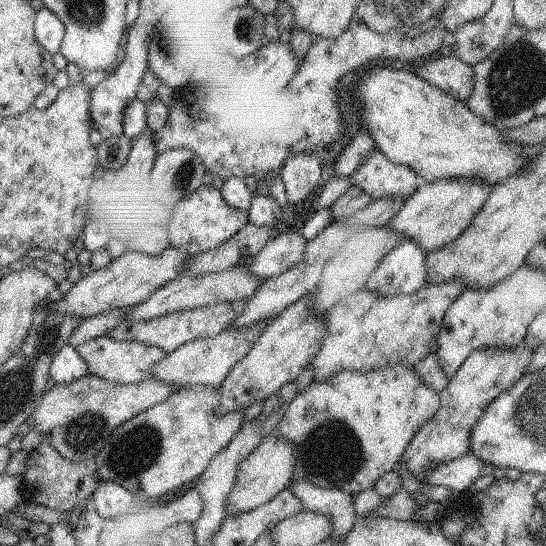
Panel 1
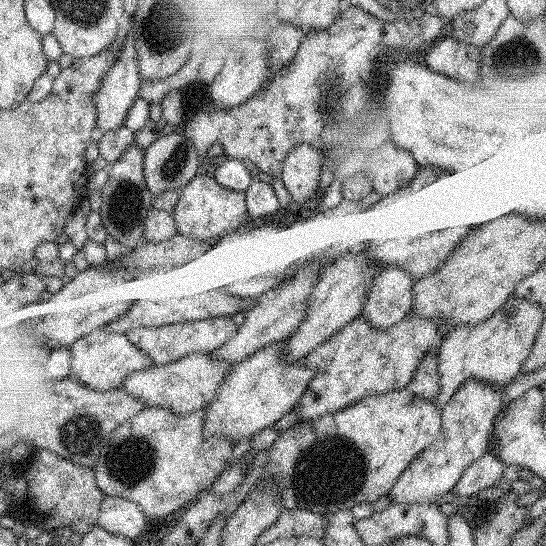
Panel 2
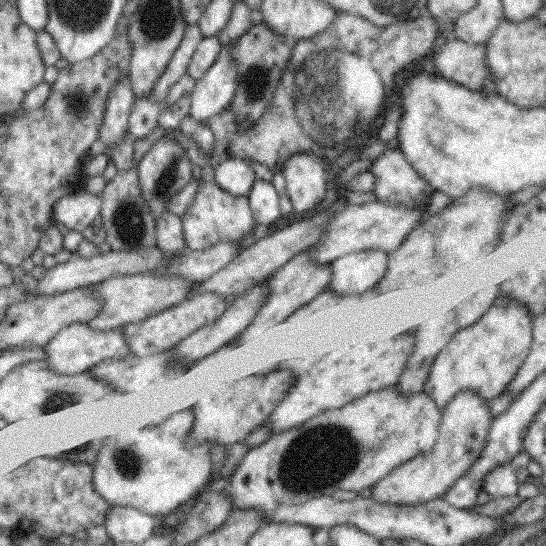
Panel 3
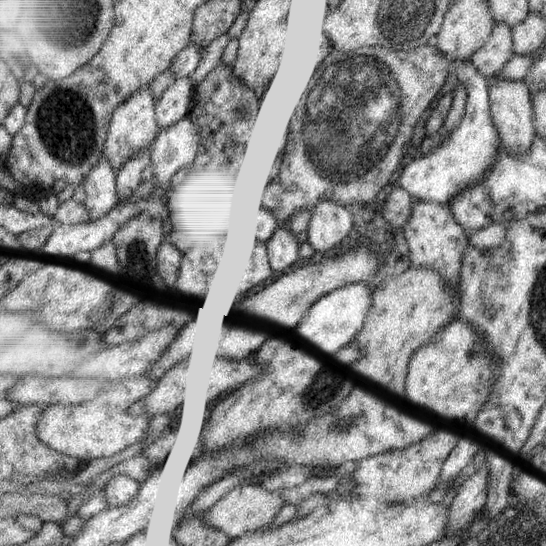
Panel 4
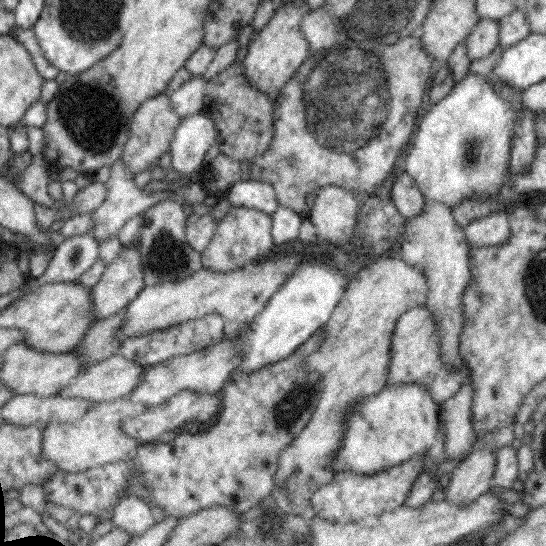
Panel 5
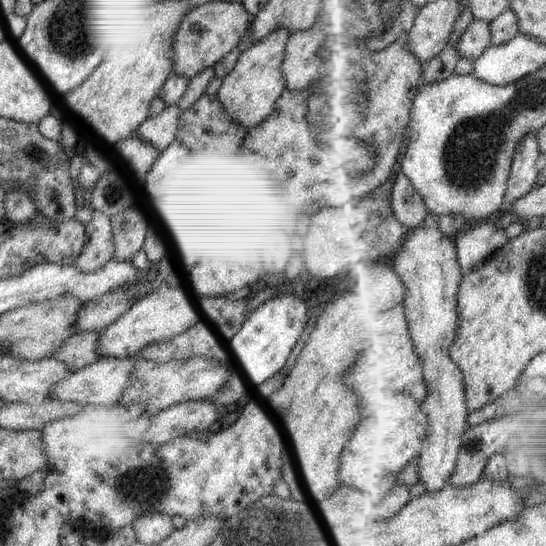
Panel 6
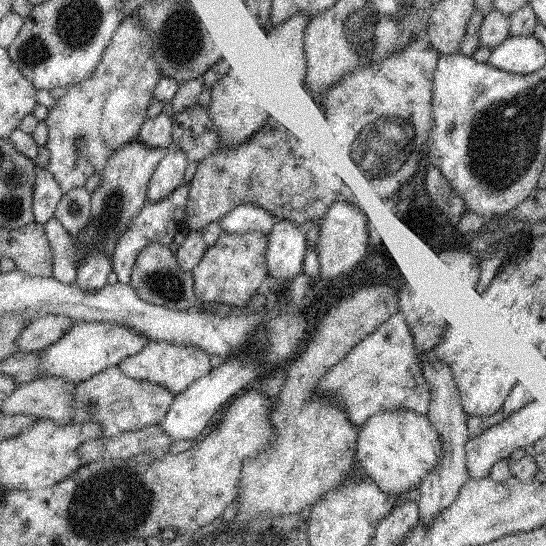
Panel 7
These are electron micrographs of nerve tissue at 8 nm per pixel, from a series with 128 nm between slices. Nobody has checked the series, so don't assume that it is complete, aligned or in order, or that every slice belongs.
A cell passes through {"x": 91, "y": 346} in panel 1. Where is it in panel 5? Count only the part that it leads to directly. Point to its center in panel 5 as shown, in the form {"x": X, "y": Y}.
{"x": 27, "y": 372}

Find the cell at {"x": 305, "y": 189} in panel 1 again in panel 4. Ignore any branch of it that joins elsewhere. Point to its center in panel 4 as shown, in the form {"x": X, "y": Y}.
{"x": 329, "y": 225}

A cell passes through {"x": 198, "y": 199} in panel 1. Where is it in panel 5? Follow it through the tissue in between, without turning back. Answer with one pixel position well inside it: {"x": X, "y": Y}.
{"x": 244, "y": 235}

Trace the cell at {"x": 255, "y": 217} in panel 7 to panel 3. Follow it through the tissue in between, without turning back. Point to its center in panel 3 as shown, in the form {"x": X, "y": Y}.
{"x": 234, "y": 176}

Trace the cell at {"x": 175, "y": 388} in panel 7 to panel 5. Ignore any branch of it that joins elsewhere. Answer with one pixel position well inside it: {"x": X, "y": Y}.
{"x": 151, "y": 348}

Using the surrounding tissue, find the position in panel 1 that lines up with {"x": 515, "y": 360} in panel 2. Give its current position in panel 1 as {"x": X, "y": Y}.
{"x": 511, "y": 346}

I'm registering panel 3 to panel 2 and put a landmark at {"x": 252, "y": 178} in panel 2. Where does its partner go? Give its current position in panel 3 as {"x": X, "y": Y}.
{"x": 250, "y": 178}

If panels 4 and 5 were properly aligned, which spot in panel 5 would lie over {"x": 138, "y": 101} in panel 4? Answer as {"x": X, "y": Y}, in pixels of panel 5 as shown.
{"x": 160, "y": 89}

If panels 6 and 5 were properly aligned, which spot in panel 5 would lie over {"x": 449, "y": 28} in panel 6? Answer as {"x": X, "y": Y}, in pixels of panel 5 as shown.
{"x": 455, "y": 32}

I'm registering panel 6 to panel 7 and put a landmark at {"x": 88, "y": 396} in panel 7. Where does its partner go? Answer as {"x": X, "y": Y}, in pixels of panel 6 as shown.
{"x": 117, "y": 382}

